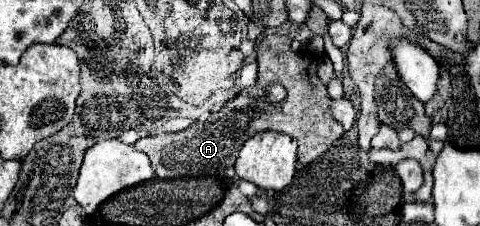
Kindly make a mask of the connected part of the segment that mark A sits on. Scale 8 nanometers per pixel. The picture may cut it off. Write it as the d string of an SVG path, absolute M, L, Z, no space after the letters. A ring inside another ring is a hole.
M269 34L259 42L259 78L255 82L255 86L245 88L237 94L237 98L225 102L225 106L211 114L205 122L195 122L189 128L181 130L181 132L173 132L173 134L151 134L145 138L139 138L135 142L135 148L145 152L153 164L155 176L157 178L183 178L183 176L215 176L221 174L223 170L231 168L235 164L235 158L241 150L241 146L245 144L245 140L257 132L265 132L265 130L277 130L277 132L285 132L289 136L293 136L299 142L299 164L307 166L313 160L317 160L337 138L343 136L343 126L331 118L329 114L329 94L327 88L323 86L323 82L317 76L317 60L309 54L293 54L291 52L291 38L289 36L281 36L281 34ZM271 82L281 82L287 88L287 100L281 104L269 104L265 100L265 88Z

